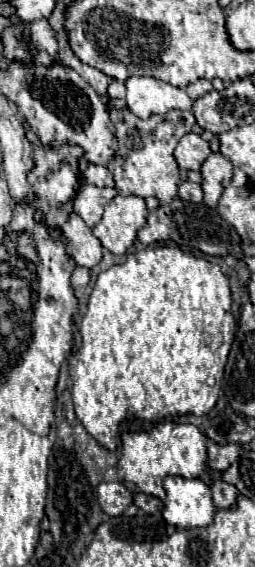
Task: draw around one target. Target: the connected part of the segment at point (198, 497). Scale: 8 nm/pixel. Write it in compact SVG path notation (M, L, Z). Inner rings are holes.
M165 477L163 519L173 527L205 527L213 521L211 489L201 479Z

